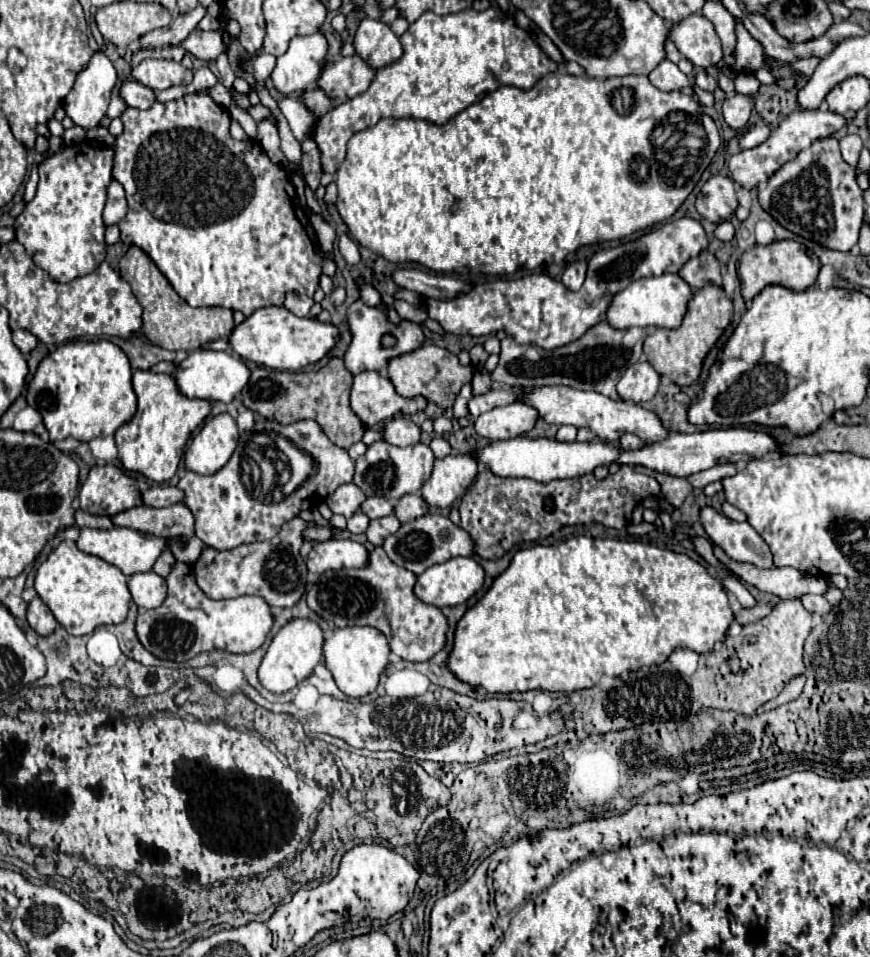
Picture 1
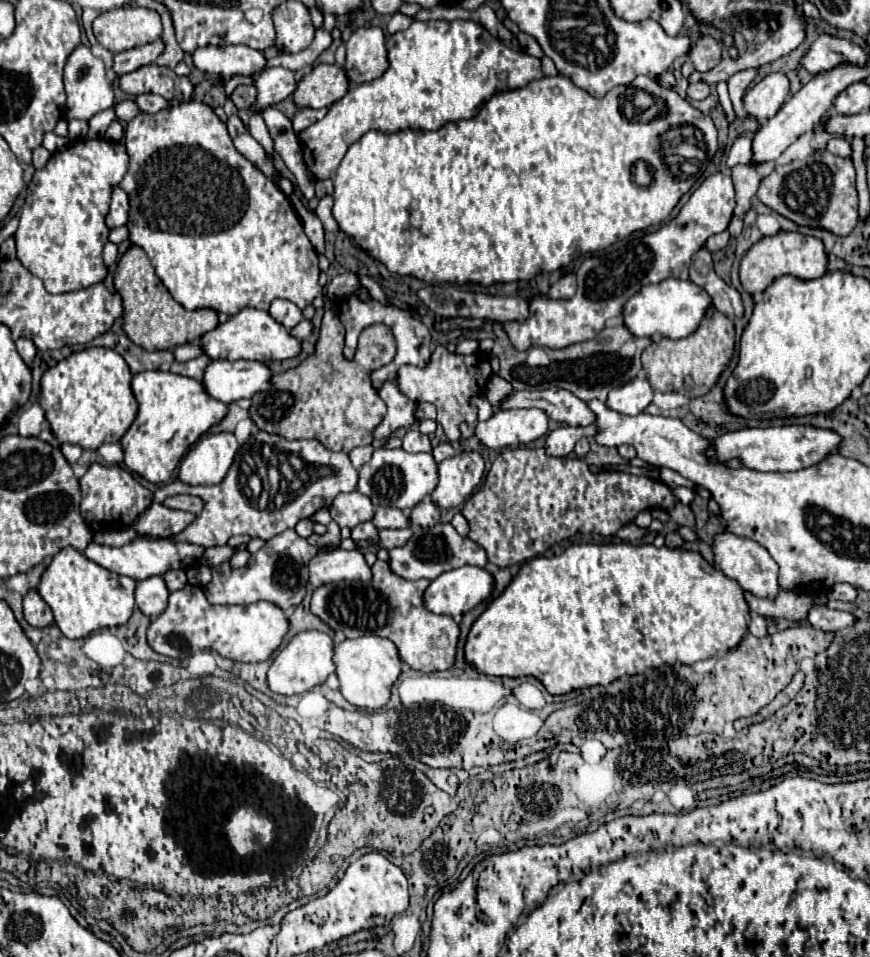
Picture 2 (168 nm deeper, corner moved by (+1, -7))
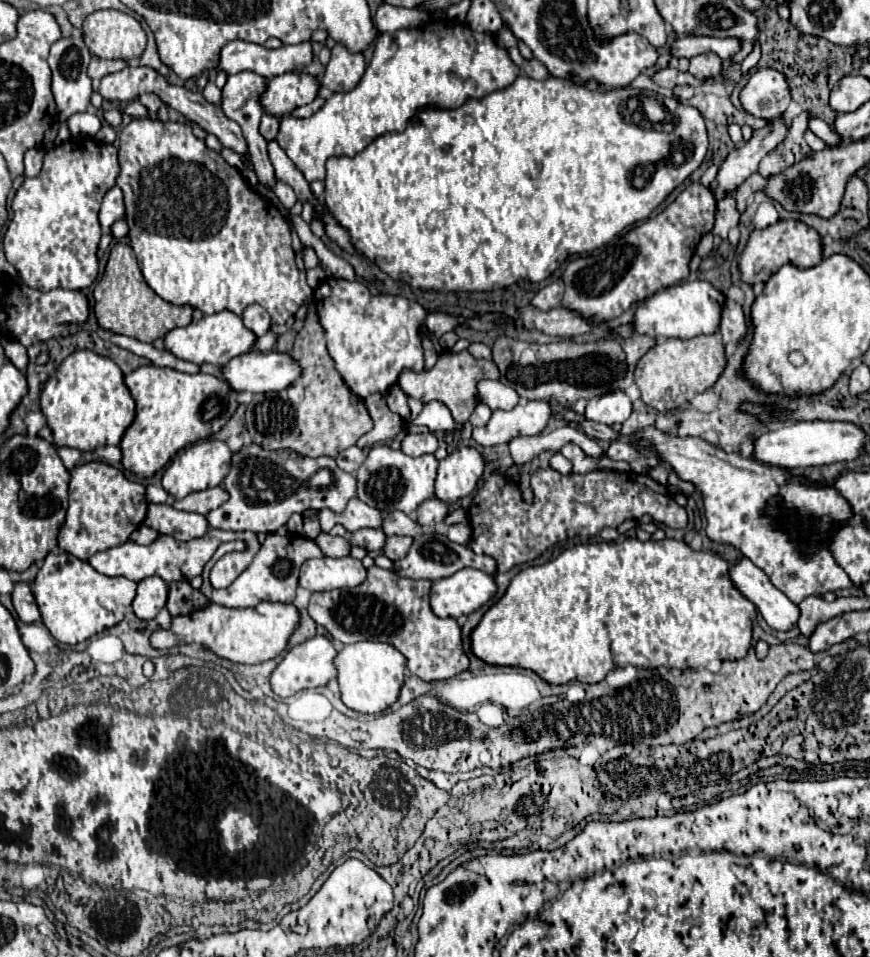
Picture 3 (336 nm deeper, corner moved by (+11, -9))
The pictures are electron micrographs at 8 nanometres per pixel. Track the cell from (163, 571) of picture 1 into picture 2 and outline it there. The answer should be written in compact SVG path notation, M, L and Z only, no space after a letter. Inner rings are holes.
M168 570L162 578L164 578L164 582L166 582L170 592L180 590L186 584L186 572L184 570Z

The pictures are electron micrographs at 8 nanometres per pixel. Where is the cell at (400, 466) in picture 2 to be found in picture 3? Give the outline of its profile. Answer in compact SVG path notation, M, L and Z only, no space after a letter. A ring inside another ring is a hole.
M374 446L358 470L358 498L380 512L400 510L404 514L412 514L424 500L434 496L436 468L438 460L434 454L412 458L390 446Z

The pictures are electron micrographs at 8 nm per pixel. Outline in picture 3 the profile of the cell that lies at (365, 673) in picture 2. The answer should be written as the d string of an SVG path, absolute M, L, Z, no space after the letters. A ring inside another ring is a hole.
M364 640L356 644L346 644L334 660L338 668L338 684L342 692L342 702L362 714L380 714L390 708L398 696L406 678L406 658L390 644Z

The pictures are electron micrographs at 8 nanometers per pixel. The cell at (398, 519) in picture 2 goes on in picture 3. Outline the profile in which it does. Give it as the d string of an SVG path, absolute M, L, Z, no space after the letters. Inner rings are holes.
M390 512L384 516L384 526L382 526L386 536L418 536L422 534L422 526L414 524L412 518L408 518L404 512Z

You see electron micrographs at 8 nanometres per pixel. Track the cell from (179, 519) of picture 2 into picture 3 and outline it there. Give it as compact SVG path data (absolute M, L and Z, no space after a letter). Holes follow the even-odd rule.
M148 504L148 514L144 524L160 534L174 536L176 540L200 538L210 530L206 516L176 510L170 504Z

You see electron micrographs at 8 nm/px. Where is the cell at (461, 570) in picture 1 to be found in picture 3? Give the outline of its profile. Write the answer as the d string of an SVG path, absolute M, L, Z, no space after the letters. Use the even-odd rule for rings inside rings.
M462 568L456 574L434 582L430 592L430 606L432 612L440 618L460 618L484 606L494 594L494 576L476 568Z

